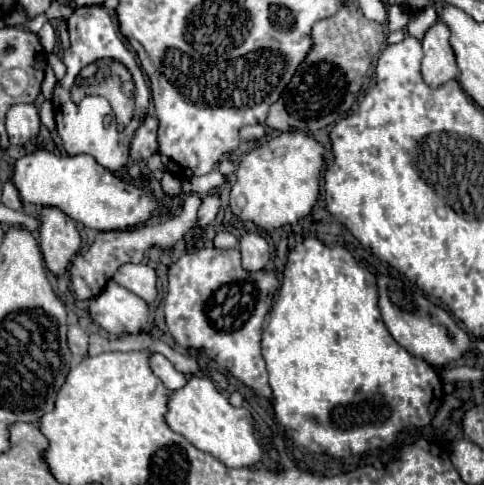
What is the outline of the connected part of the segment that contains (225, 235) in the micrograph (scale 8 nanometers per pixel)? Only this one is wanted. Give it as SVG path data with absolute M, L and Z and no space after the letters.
M219 232L215 238L213 238L213 246L215 248L235 248L237 246L237 238L229 232Z

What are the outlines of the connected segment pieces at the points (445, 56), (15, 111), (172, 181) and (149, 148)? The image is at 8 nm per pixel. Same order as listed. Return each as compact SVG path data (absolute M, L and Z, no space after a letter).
M439 20L435 22L425 38L423 38L423 80L431 88L439 88L449 80L455 80L459 76L459 68L455 64L455 54L449 46L449 30Z
M15 104L7 112L7 134L11 144L25 144L39 136L41 120L33 104Z
M165 172L163 180L161 180L161 186L163 186L163 192L169 194L169 196L175 196L175 194L181 192L181 182L175 176L171 176L169 172Z
M147 116L139 130L131 140L131 158L133 160L147 160L151 154L157 152L157 128L159 120L155 116Z

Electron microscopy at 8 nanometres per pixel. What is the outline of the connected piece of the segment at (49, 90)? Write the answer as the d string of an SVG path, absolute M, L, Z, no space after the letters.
M47 65L43 80L43 90L41 90L41 92L43 92L43 96L45 96L47 100L51 100L51 96L53 96L53 88L55 88L55 82L57 82L57 80L55 80L54 72L51 70L50 65Z

